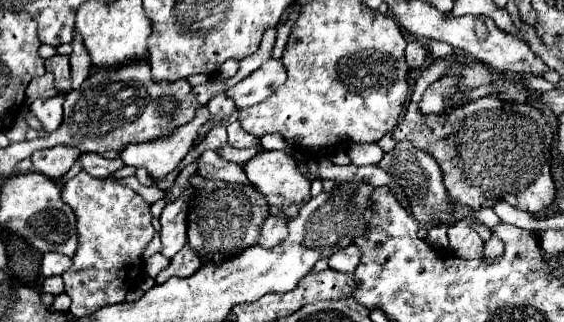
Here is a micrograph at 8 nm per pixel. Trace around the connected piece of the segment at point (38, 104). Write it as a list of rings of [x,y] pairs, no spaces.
[[[55,95],[47,101],[37,99],[29,109],[41,121],[43,131],[55,131],[63,121],[63,95]]]

